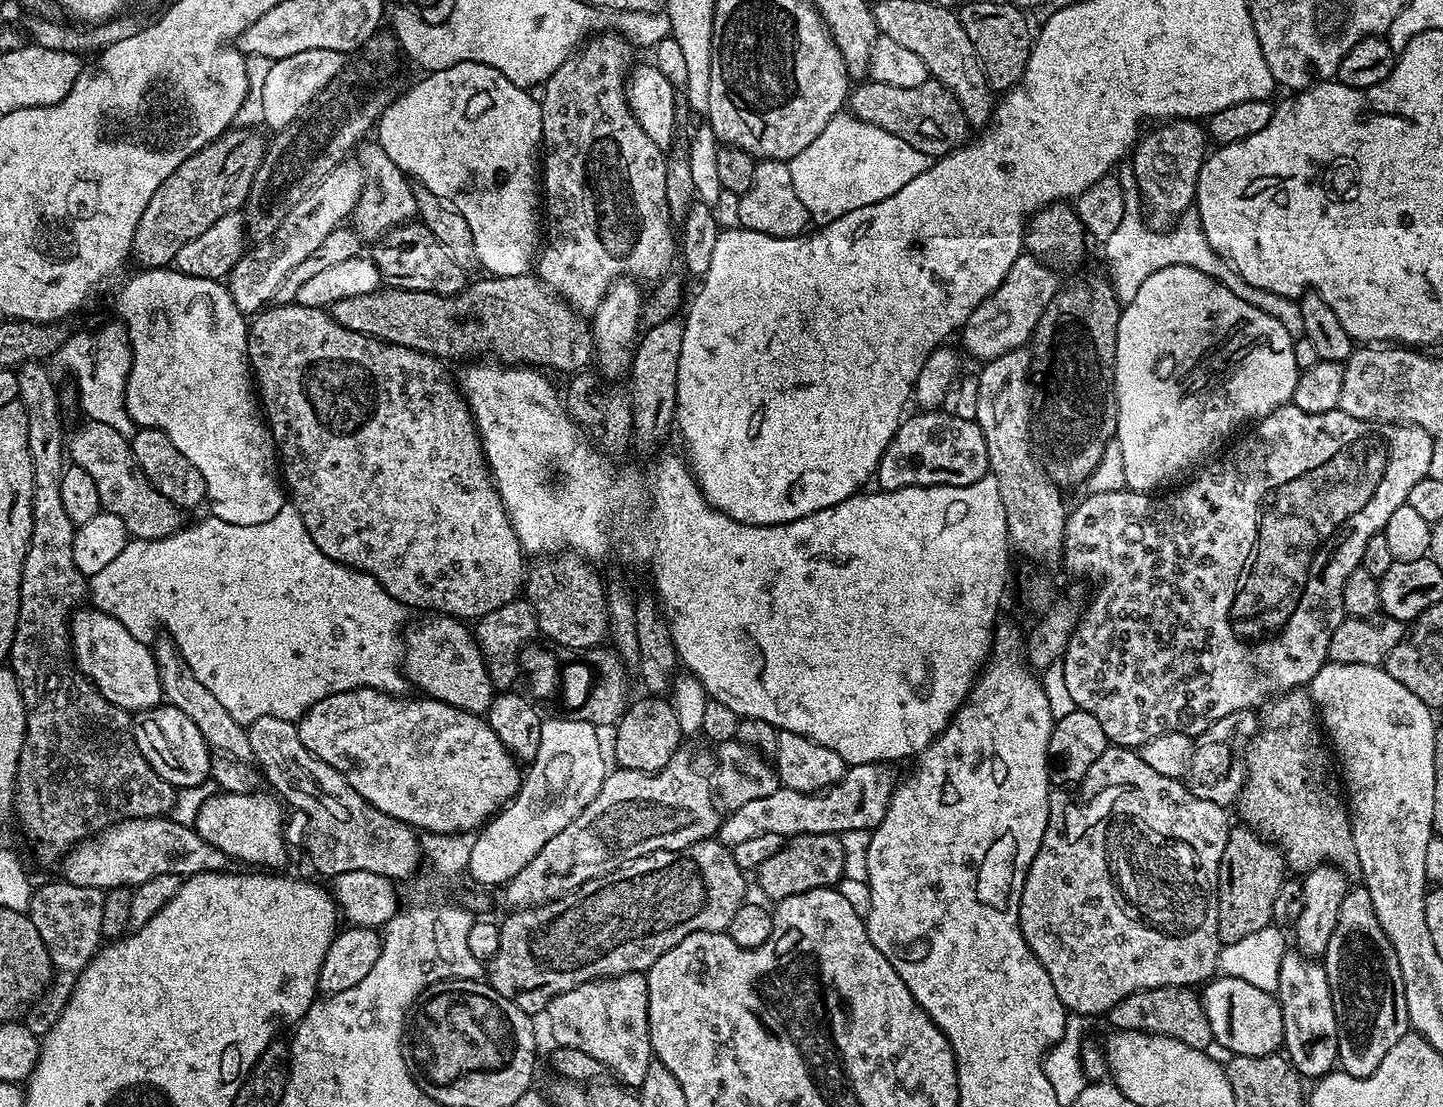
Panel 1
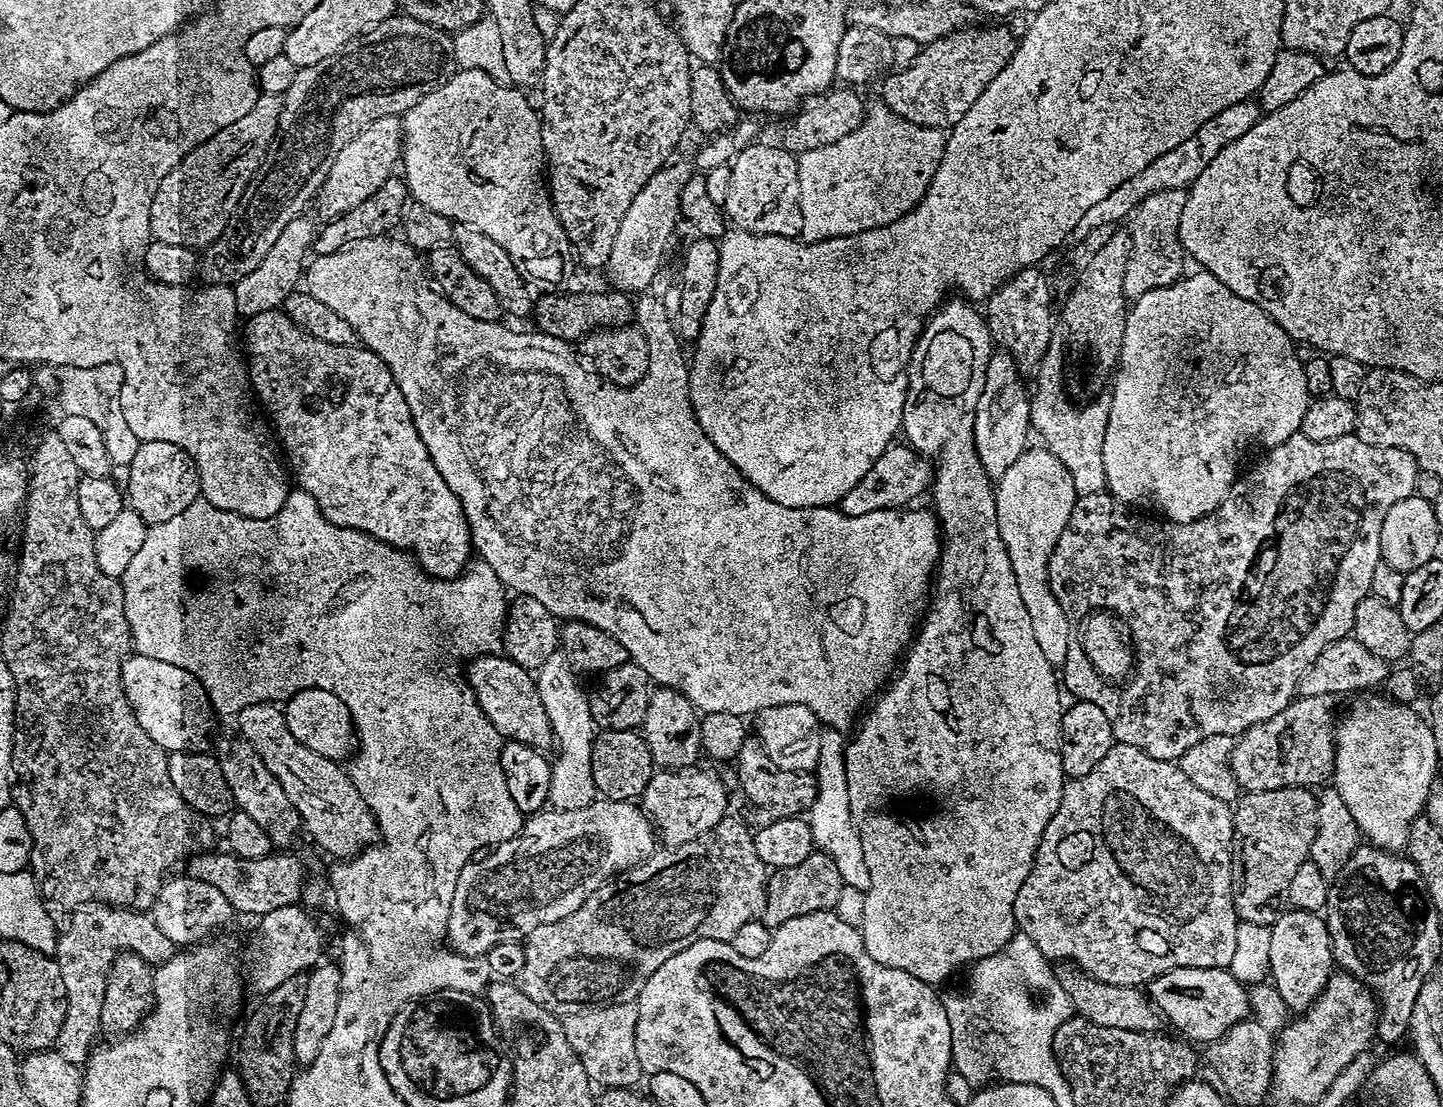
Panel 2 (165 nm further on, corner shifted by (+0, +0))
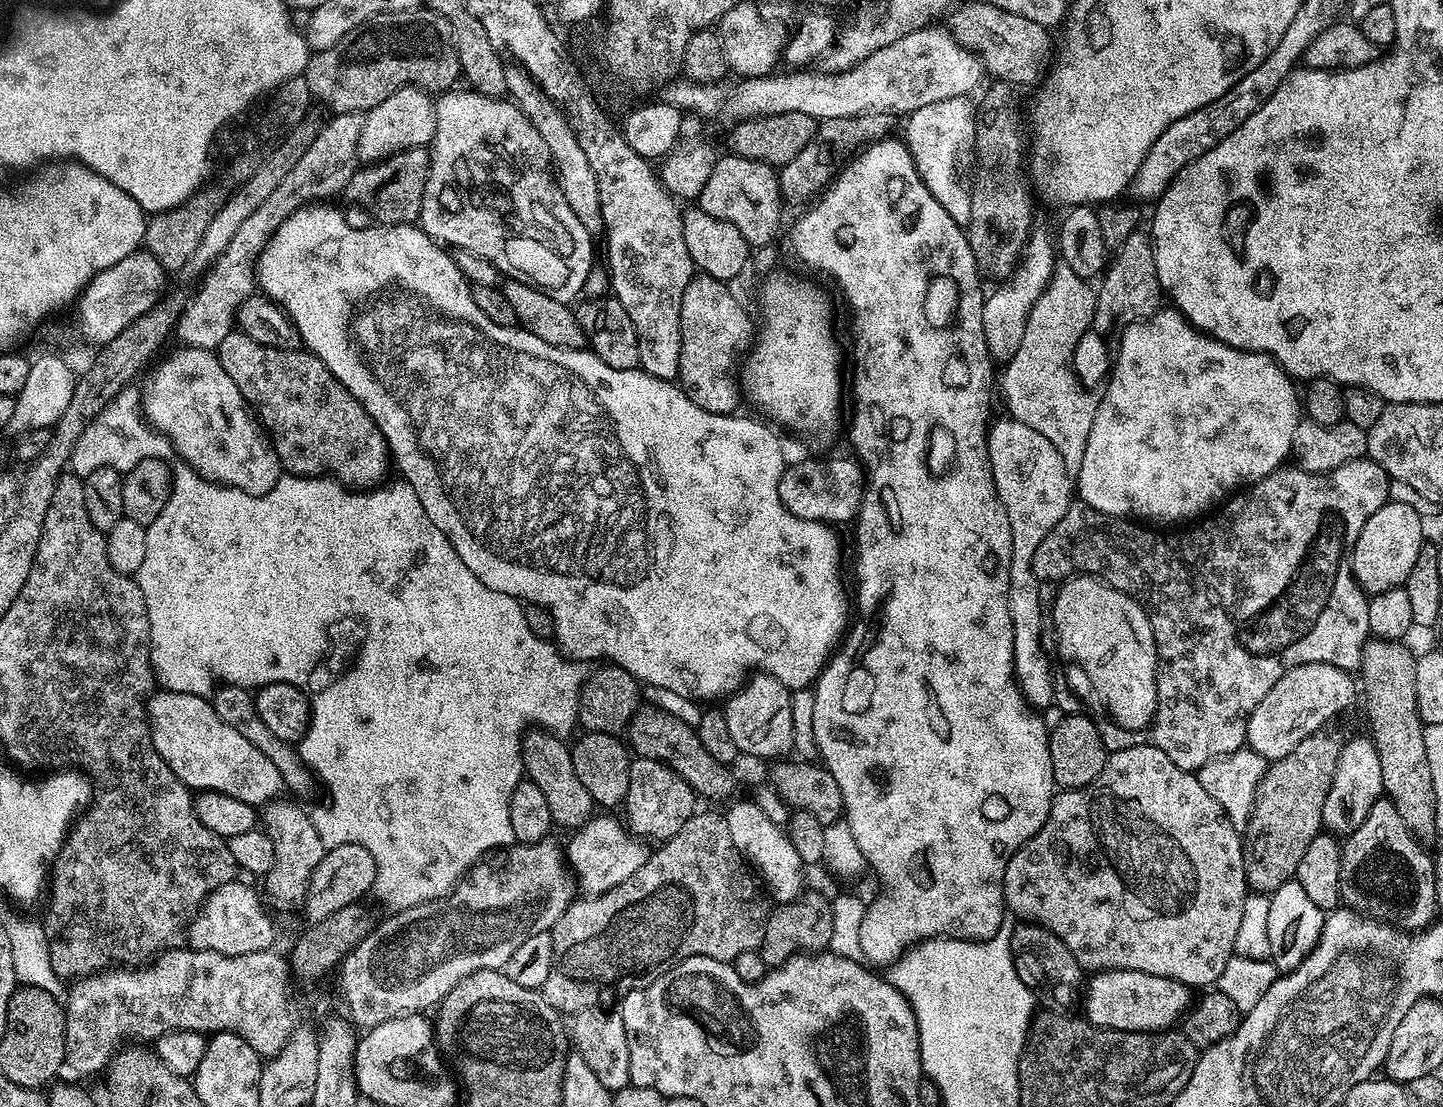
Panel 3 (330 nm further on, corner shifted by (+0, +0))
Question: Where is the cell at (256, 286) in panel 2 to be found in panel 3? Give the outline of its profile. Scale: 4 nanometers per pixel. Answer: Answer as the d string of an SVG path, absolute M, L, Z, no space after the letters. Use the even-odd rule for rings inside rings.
M338 112L331 118L333 120L327 121L325 119L321 123L320 133L314 138L314 142L310 142L306 154L302 154L302 158L298 158L298 166L294 166L294 170L290 170L290 174L286 174L286 178L282 178L282 182L278 182L277 188L270 193L270 198L266 198L266 202L262 202L262 206L258 206L258 210L254 210L254 214L250 214L250 218L246 218L246 222L242 222L242 226L238 226L238 234L234 234L234 238L230 238L230 246L226 246L223 254L195 285L195 287L197 286L196 293L190 298L187 297L184 309L180 311L180 318L176 321L174 329L174 336L180 339L181 345L190 348L219 349L222 338L226 338L226 334L234 331L238 306L245 298L253 295L256 257L260 249L268 243L268 237L290 214L294 214L305 204L324 202L332 198L328 196L334 195L335 192L336 195L343 193L346 182L350 182L353 172L358 167L356 150L358 138L362 134L364 116L358 112Z

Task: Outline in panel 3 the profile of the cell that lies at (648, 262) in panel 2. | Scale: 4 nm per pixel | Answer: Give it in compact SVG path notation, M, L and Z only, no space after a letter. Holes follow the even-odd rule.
M929 26L919 28L910 34L906 34L906 38L898 38L898 42L890 42L890 46L882 46L882 50L874 50L874 54L870 54L870 58L863 60L861 64L856 64L852 68L848 68L844 72L834 72L829 74L827 71L819 70L820 72L810 72L812 70L790 70L786 76L776 76L770 74L761 77L753 77L743 79L740 84L740 89L736 92L736 104L740 107L740 116L751 118L754 116L773 116L774 114L786 114L787 112L797 112L798 114L810 114L812 119L819 122L829 120L830 118L850 118L851 116L860 116L864 112L890 112L893 114L907 114L914 110L922 110L922 106L934 106L934 102L946 102L947 99L958 98L959 96L967 96L975 93L975 88L979 86L980 79L985 79L986 73L984 65L980 62L980 57L976 53L966 50L957 42L948 31L947 27Z

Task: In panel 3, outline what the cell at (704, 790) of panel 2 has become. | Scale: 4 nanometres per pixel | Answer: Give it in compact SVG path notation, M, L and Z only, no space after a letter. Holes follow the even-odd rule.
M596 814L571 835L573 838L568 844L568 852L566 848L566 860L574 873L574 880L579 890L581 888L584 891L581 893L598 896L626 882L626 878L630 878L630 874L638 870L638 866L648 861L650 854L648 850L644 850L645 845L631 835L619 819L617 820L612 814Z

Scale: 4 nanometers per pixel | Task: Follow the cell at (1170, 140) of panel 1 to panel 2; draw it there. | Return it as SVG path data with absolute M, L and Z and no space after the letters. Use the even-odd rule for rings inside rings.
M1172 190L1150 194L1135 209L1131 217L1130 231L1132 233L1132 249L1126 262L1126 282L1124 295L1129 301L1134 301L1150 290L1173 284L1185 275L1184 260L1186 253L1180 241L1180 223L1182 210L1178 206L1177 193Z

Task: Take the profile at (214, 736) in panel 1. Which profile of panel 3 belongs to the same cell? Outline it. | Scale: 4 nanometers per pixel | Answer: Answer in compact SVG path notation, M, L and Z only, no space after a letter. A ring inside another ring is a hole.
M285 798L271 800L262 808L262 828L267 832L274 846L274 866L263 877L262 884L272 899L271 907L292 908L303 905L304 895L308 892L308 883L322 862L326 846L322 838L318 838L318 830L314 830L314 822L307 811L303 812L296 804Z

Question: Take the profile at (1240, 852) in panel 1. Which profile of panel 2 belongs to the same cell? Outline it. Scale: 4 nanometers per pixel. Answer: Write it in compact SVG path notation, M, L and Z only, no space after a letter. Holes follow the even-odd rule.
M1304 786L1244 792L1235 801L1232 813L1232 901L1241 921L1271 926L1285 911L1290 881L1298 866L1309 863L1312 855L1317 815L1317 793Z

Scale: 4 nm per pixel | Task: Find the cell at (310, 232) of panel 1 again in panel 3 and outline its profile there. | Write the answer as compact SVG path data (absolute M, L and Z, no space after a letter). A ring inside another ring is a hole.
M399 88L390 94L390 98L386 98L386 102L378 102L378 106L364 116L356 155L361 161L375 162L407 148L423 148L431 145L435 129L436 106L433 97L423 88Z

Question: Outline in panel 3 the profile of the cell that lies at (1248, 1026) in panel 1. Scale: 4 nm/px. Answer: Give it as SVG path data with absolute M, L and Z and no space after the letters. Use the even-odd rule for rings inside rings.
M1105 968L1087 977L1082 989L1083 1019L1096 1028L1113 1028L1123 1032L1162 1032L1187 1013L1194 1000L1193 989L1187 984L1162 978L1154 974L1142 974L1138 970Z

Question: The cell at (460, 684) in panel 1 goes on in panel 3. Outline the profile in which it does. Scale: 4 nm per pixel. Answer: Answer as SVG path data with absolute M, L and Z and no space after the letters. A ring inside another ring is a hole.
M528 730L522 737L522 755L524 758L524 772L527 779L542 790L546 797L546 806L552 811L553 825L569 830L577 830L588 823L594 815L594 801L592 795L578 782L578 774L574 774L574 762L569 745L559 740L559 735L548 730Z

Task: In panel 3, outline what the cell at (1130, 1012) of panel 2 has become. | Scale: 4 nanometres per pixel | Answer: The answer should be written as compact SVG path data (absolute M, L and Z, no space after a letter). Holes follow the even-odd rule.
M1020 922L1012 930L1012 961L1018 970L1018 978L1026 982L1032 995L1045 1009L1068 1010L1072 1003L1079 1001L1086 983L1085 969L1074 958L1074 954L1050 930L1040 924Z

